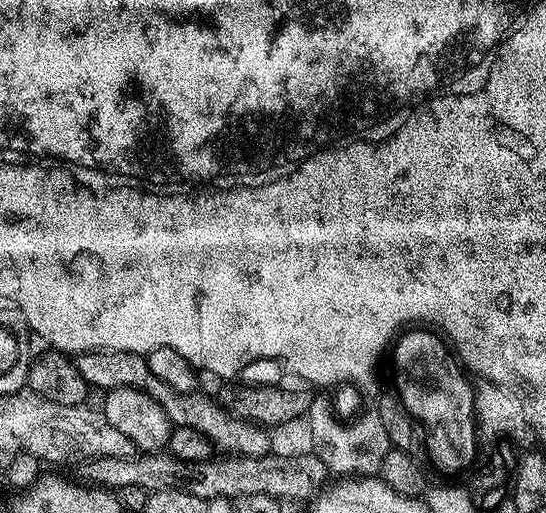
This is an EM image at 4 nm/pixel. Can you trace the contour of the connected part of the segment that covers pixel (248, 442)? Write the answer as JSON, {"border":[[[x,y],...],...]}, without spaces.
{"border":[[[86,350],[75,358],[79,368],[79,376],[91,388],[97,386],[101,392],[108,392],[115,388],[135,388],[142,390],[151,400],[155,400],[165,415],[168,416],[173,426],[186,426],[193,428],[202,436],[209,439],[214,447],[222,450],[225,456],[240,456],[242,458],[262,458],[264,454],[270,453],[268,429],[253,425],[252,422],[243,422],[238,418],[230,418],[225,409],[216,401],[213,402],[202,392],[183,394],[175,392],[173,388],[163,384],[149,367],[149,359],[145,354],[135,352],[119,352],[118,350]]]}

